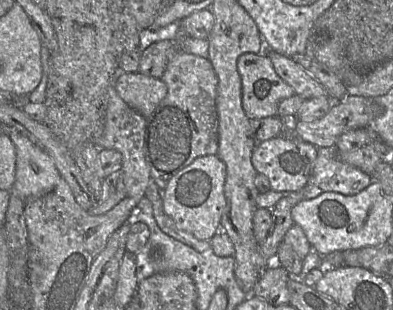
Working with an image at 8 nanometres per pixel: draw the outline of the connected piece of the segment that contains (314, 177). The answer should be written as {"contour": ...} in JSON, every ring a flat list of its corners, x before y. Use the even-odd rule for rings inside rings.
{"contour":[[334,147,317,148,317,157,313,166,311,176,306,185,298,191,277,192,269,190,266,193,258,193,256,197,257,208,271,209,281,198,301,198,313,199,324,192,336,192,343,195,355,195,364,190,373,179,362,170,343,162,339,158,339,150]]}

